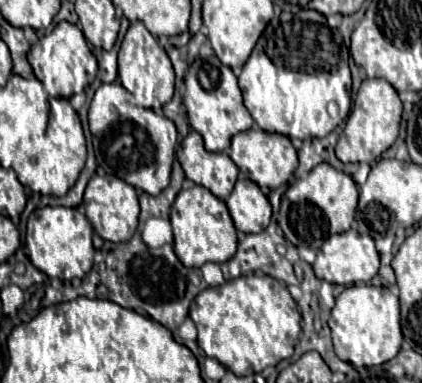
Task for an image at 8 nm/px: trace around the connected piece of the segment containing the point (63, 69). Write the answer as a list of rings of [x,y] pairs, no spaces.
[[[61,21],[49,35],[39,39],[31,47],[27,59],[29,59],[29,65],[33,67],[35,77],[43,83],[49,97],[69,99],[71,95],[83,92],[93,82],[98,71],[97,60],[89,51],[81,29],[67,21]]]

